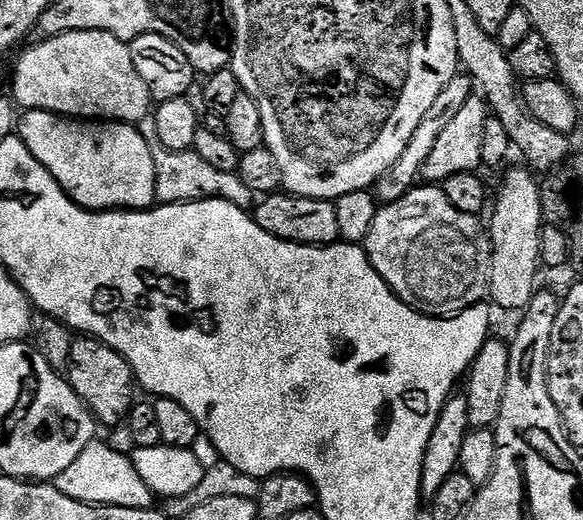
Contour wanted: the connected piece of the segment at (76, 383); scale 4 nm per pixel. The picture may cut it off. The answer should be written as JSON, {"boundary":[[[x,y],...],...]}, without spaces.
{"boundary":[[[95,338],[73,339],[66,379],[101,425],[123,425],[127,421],[128,412],[134,403],[132,395],[138,392],[138,388],[134,383],[132,367],[128,365],[126,358],[122,358],[122,354]]]}

